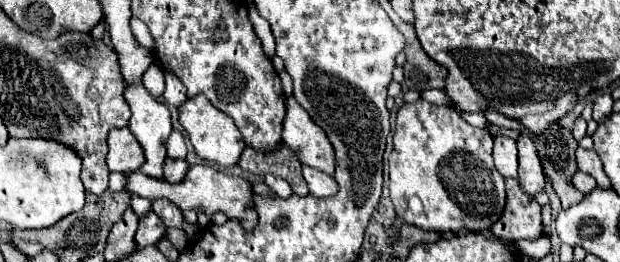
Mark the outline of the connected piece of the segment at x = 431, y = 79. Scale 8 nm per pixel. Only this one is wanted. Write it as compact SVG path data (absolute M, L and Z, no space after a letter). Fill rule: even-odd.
M396 18L392 22L404 34L404 38L406 38L404 52L408 56L408 62L404 66L404 76L406 76L404 84L410 90L418 90L418 92L424 92L424 90L430 90L430 88L444 88L448 70L444 66L440 66L438 62L434 62L422 50L420 42L418 42L418 36L414 32L414 26L402 22L400 18Z

